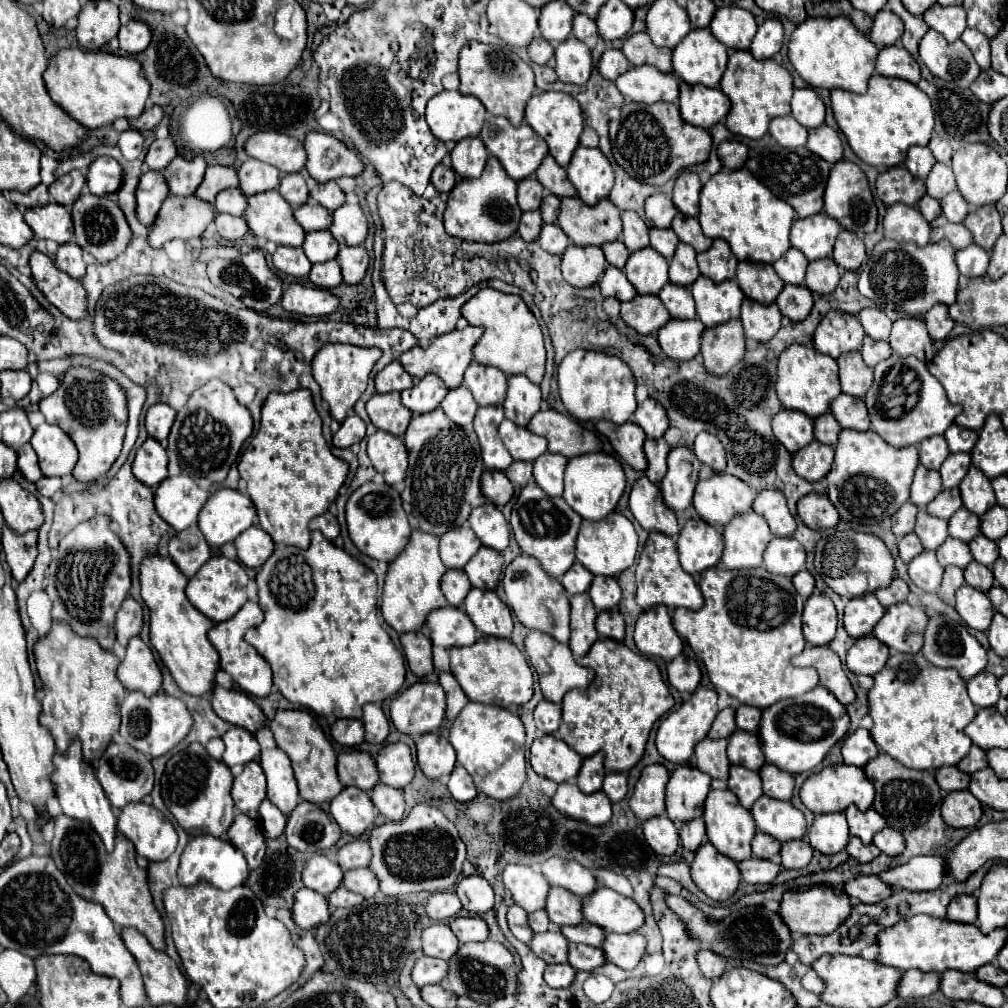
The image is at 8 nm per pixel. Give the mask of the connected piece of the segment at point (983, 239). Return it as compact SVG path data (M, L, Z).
M980 206L976 212L970 212L964 220L964 226L972 232L974 244L984 248L986 252L992 250L994 242L1002 234L1000 214L994 206Z

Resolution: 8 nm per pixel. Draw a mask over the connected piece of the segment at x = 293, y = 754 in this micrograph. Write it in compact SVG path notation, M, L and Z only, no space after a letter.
M278 710L274 720L270 722L270 728L274 732L274 740L280 750L284 750L290 760L292 768L298 780L300 796L308 802L314 802L316 806L326 806L338 792L344 788L336 774L336 754L328 738L324 736L320 724L312 718L306 710Z

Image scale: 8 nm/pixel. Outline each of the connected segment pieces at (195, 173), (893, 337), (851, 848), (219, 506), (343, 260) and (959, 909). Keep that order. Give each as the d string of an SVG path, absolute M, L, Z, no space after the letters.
M176 156L168 168L162 170L162 174L174 196L192 196L204 178L206 166L208 164L202 156L196 156L192 160Z
M906 316L896 320L888 342L900 356L916 356L922 362L928 362L934 356L934 346L922 318Z
M850 838L848 846L846 846L846 852L856 858L858 862L870 862L874 860L876 856L880 856L880 850L874 846L874 844L862 844L860 838Z
M218 488L198 516L198 526L212 548L236 540L254 524L256 508L248 494L232 488Z
M344 246L338 252L338 262L342 268L342 278L346 284L358 284L364 278L364 272L368 268L368 254L364 246L348 248Z
M960 894L948 904L948 920L952 922L976 922L976 896Z

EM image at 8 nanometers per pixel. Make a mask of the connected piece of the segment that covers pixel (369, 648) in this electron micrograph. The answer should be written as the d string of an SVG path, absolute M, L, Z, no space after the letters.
M312 532L312 544L306 550L278 544L274 554L256 574L256 582L264 622L246 632L246 642L270 664L274 684L286 700L300 704L318 716L362 719L363 706L369 701L382 702L400 692L406 672L404 656L378 622L378 586L376 574L370 568L326 540L322 532Z

